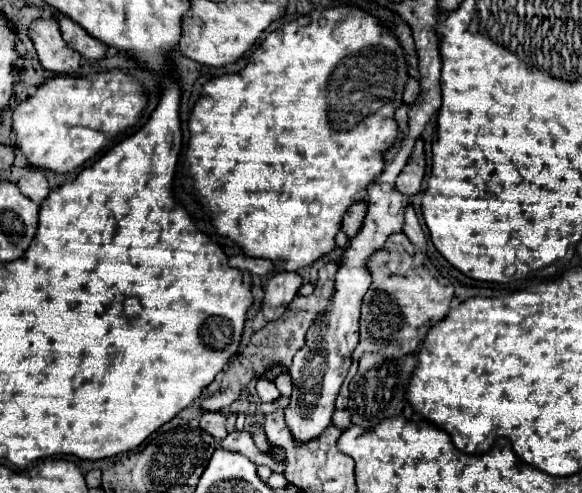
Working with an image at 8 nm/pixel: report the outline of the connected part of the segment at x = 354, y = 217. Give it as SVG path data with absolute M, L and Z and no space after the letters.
M356 202L352 204L352 208L346 212L344 220L342 220L342 230L346 232L348 238L354 238L360 232L362 220L366 218L366 202Z

